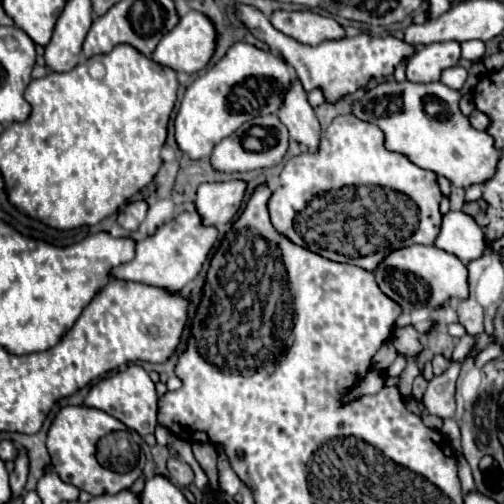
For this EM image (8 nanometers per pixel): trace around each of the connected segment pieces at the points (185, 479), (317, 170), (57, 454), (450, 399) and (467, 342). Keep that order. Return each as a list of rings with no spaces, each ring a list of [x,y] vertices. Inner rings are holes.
[[[170,458],[166,462],[166,470],[168,470],[168,476],[178,484],[178,486],[188,486],[192,480],[194,480],[194,474],[192,474],[192,468],[182,462],[180,458]]]
[[[354,114],[334,118],[334,122],[328,126],[326,134],[320,140],[318,154],[302,152],[300,156],[294,156],[284,164],[278,176],[278,186],[268,200],[268,212],[270,212],[270,220],[274,228],[282,236],[298,244],[298,236],[292,226],[294,214],[302,212],[308,206],[308,202],[320,192],[338,190],[348,184],[366,184],[366,186],[376,184],[376,186],[384,186],[384,188],[406,194],[418,208],[418,228],[412,234],[402,236],[402,246],[434,244],[440,230],[440,222],[442,222],[442,216],[438,212],[442,192],[440,192],[436,174],[430,170],[418,168],[414,162],[408,160],[408,156],[400,152],[390,152],[384,146],[384,132],[372,122],[358,120]]]
[[[66,406],[62,408],[48,432],[48,452],[52,458],[52,466],[54,472],[68,484],[76,486],[78,490],[86,490],[92,496],[102,496],[102,494],[116,494],[120,490],[130,488],[138,476],[142,474],[142,464],[126,470],[126,472],[114,472],[114,470],[106,470],[98,464],[96,460],[96,444],[102,436],[108,436],[110,432],[116,430],[126,430],[124,424],[120,424],[116,418],[108,416],[106,412],[100,412],[96,408],[88,408],[88,406]]]
[[[452,362],[444,374],[434,376],[428,382],[428,388],[422,396],[422,404],[430,414],[440,416],[440,418],[452,418],[454,416],[454,408],[456,408],[454,390],[456,390],[458,372],[460,372],[460,364]]]
[[[465,334],[460,338],[460,341],[456,345],[453,354],[452,354],[452,360],[453,361],[463,361],[465,358],[466,354],[469,352],[471,346],[474,344],[474,337]]]

